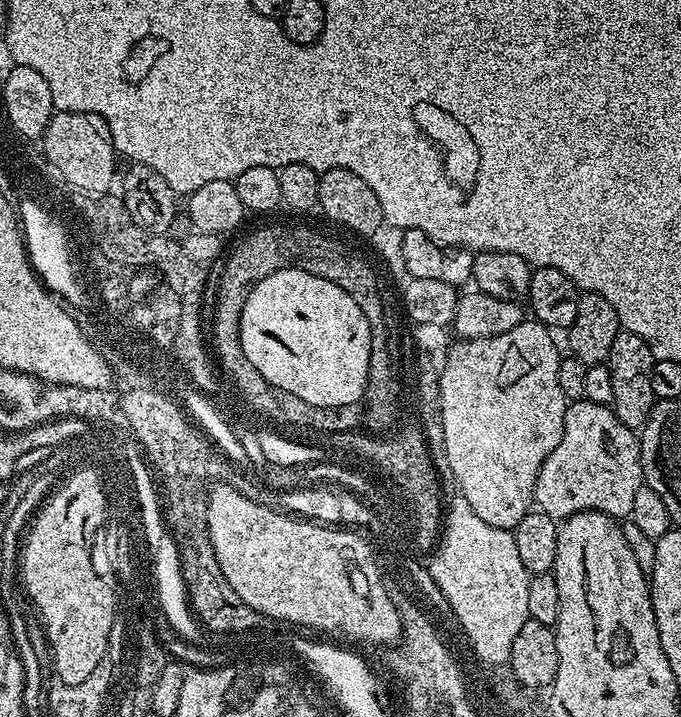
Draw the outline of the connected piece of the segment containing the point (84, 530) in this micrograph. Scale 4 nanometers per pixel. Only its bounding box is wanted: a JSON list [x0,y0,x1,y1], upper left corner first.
[19,472,112,684]

